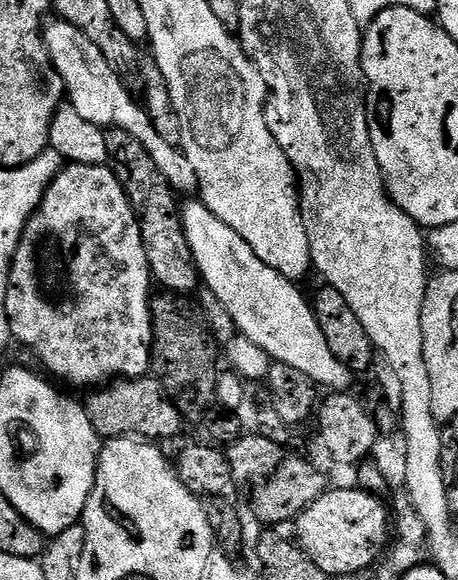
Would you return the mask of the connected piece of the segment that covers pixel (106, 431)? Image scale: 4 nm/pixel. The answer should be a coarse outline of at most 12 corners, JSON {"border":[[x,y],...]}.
{"border":[[151,375],[86,400],[102,438],[165,442],[186,424]]}

